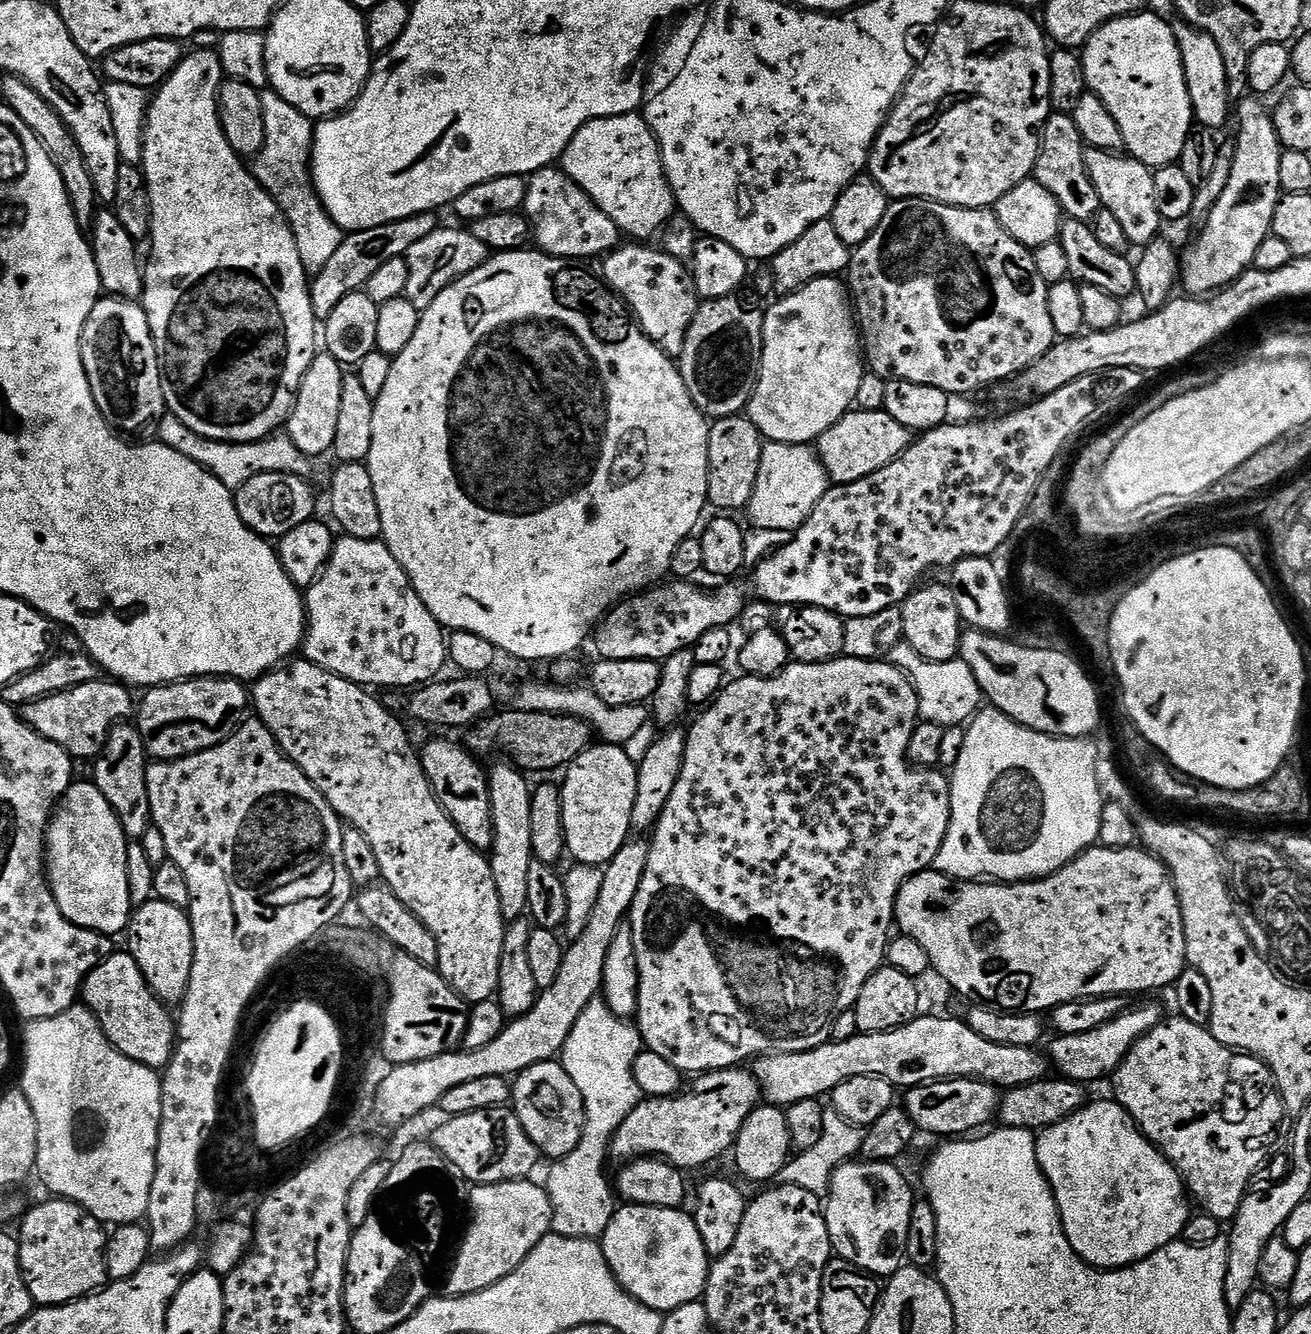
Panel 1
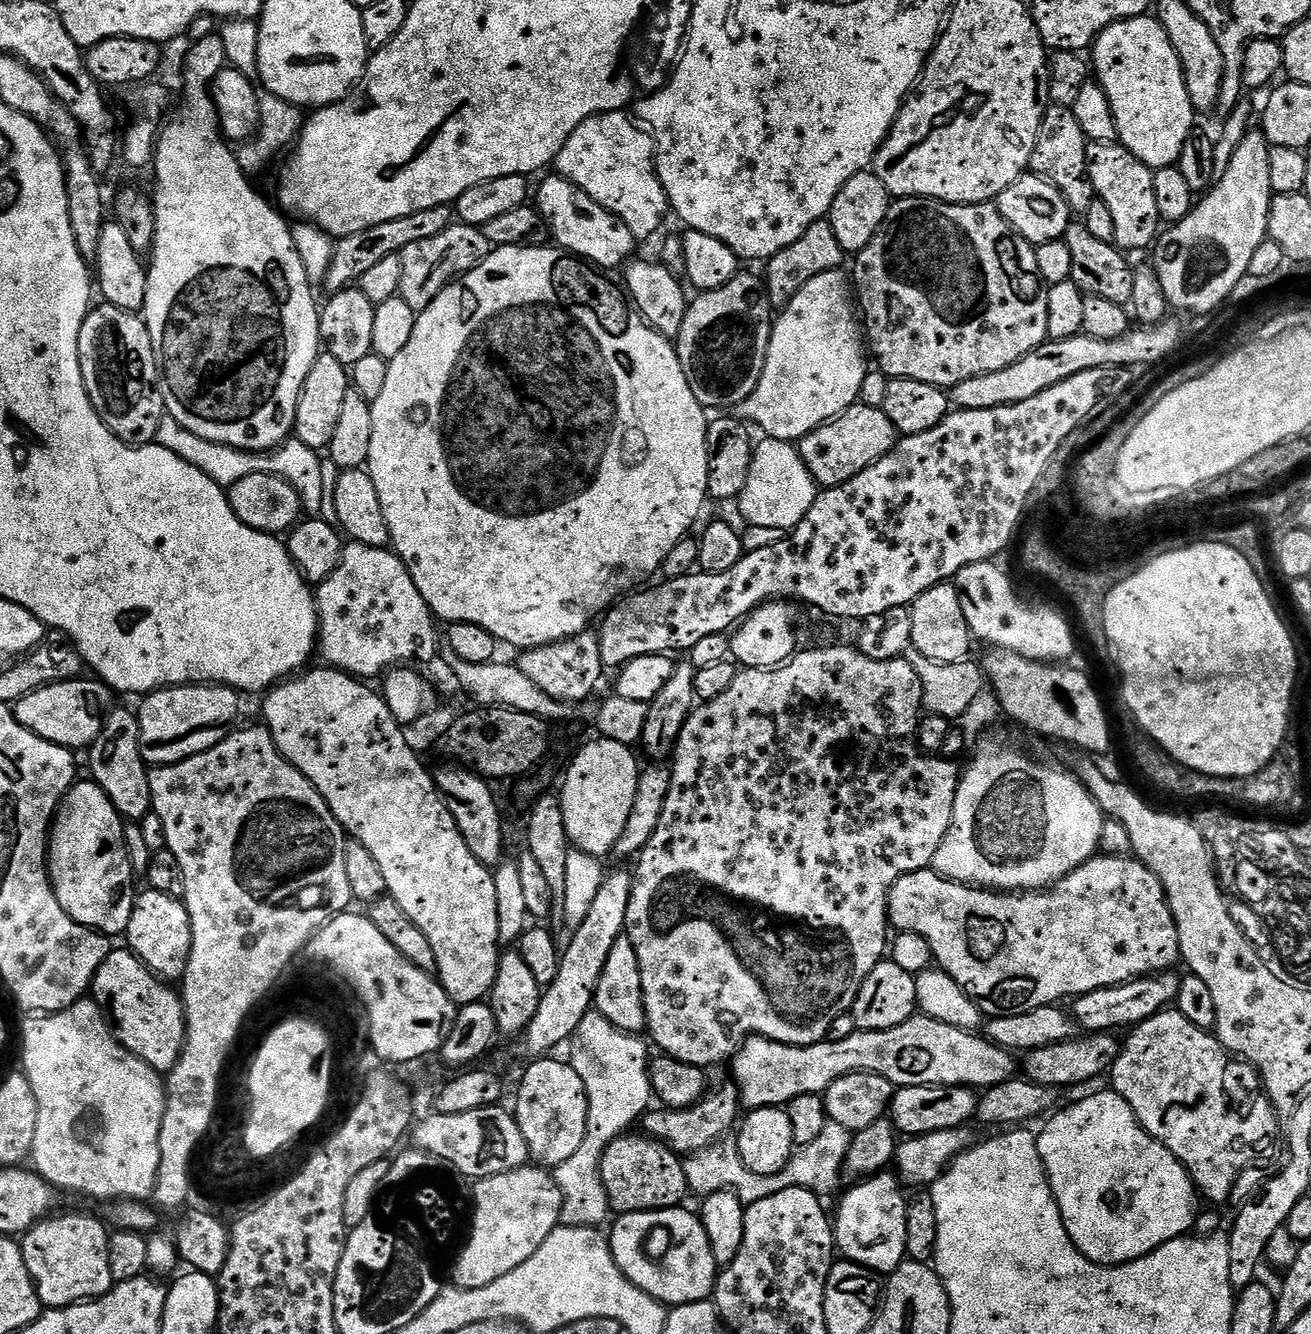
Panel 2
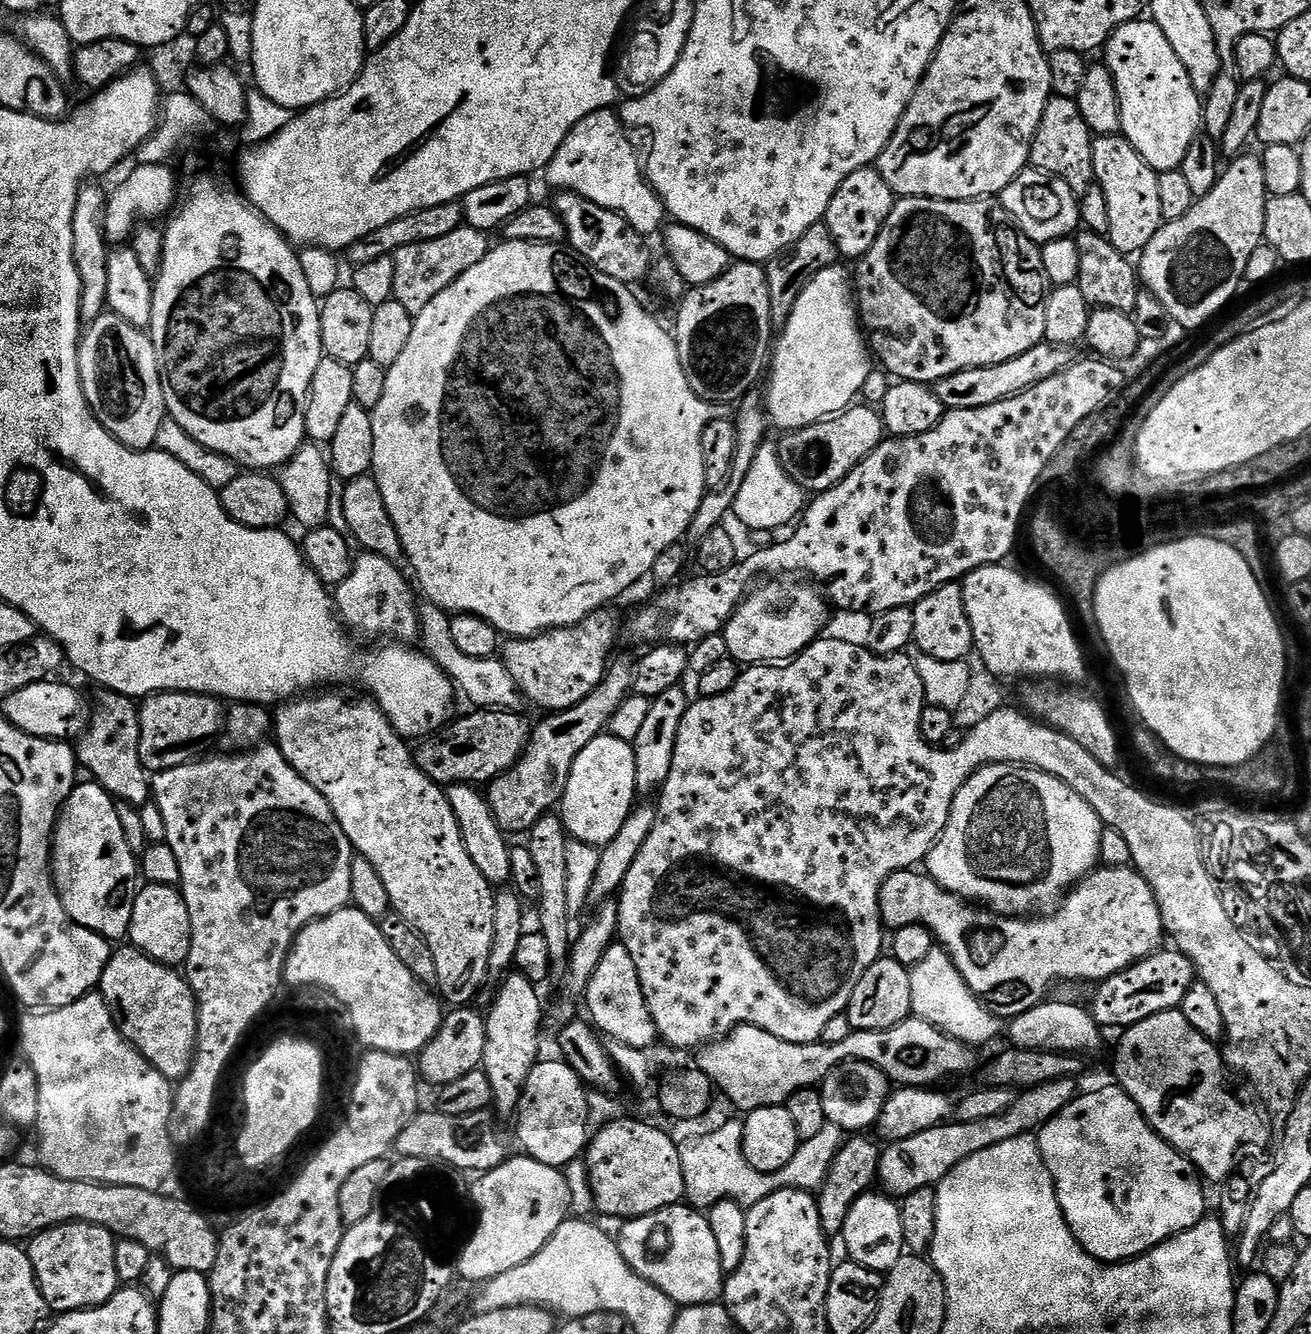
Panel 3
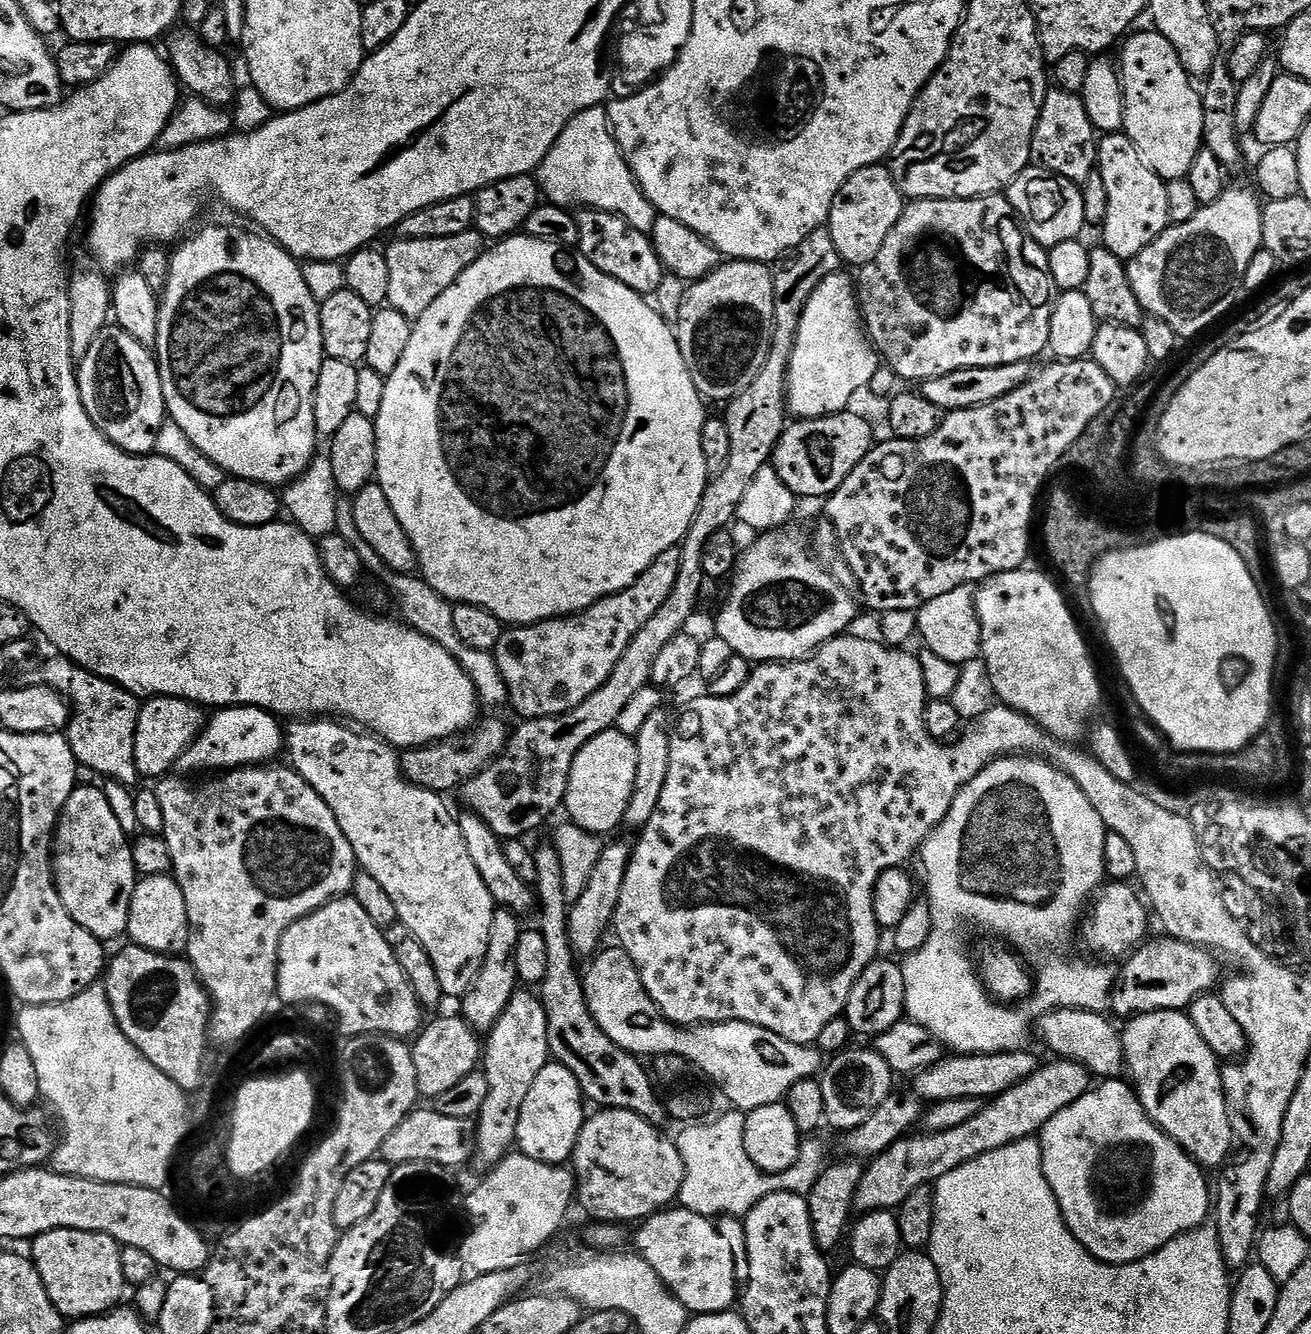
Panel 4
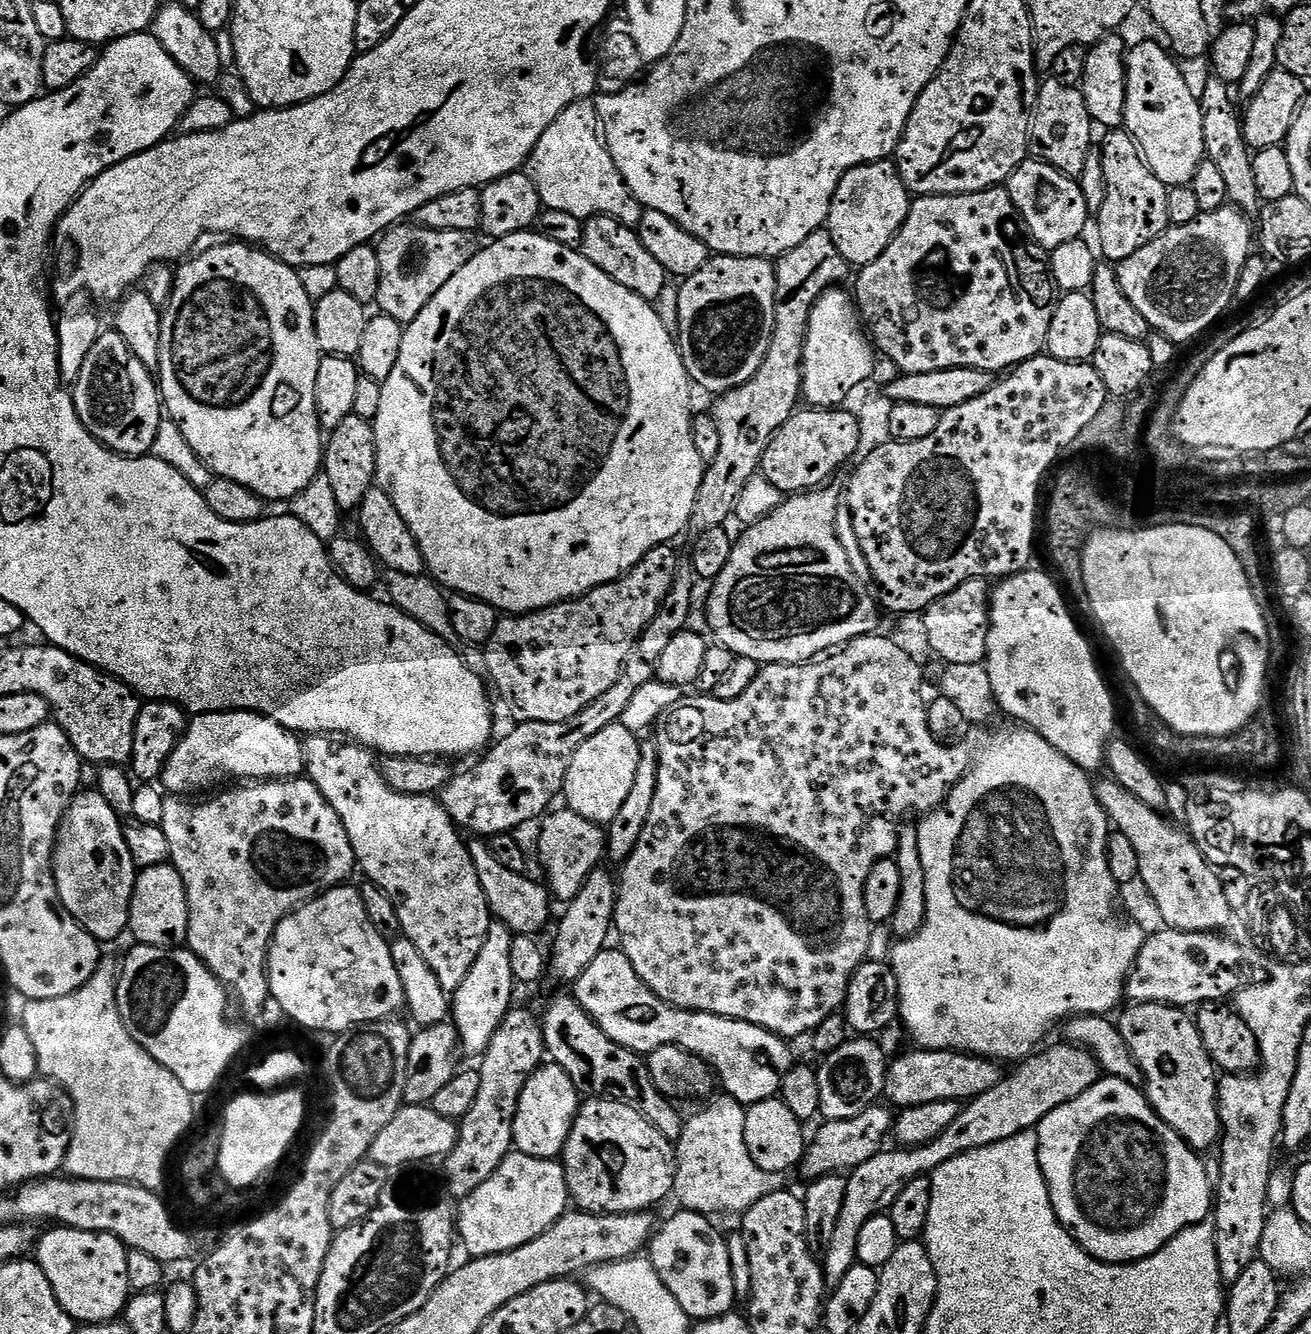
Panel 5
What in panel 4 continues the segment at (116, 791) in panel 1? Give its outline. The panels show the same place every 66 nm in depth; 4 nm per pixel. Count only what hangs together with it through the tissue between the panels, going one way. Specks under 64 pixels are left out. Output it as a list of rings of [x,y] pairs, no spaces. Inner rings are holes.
[[[52,654],[41,666],[38,680],[44,687],[53,688],[68,702],[70,719],[66,735],[77,765],[81,769],[89,768],[108,780],[135,785],[138,773],[134,762],[134,738],[141,706],[138,697],[114,681],[102,678],[59,654]]]

